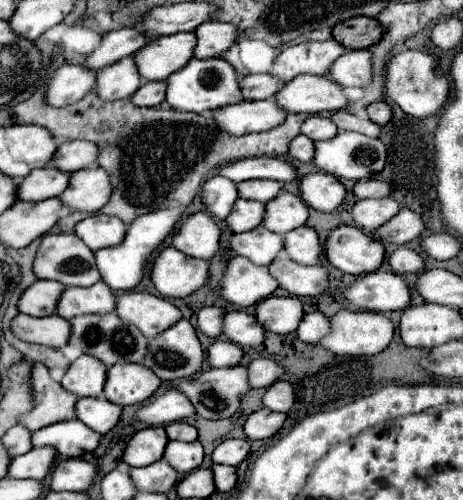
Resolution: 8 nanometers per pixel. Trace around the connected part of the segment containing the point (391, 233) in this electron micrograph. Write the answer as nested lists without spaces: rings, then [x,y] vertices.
[[[402,208],[394,218],[390,218],[386,224],[376,228],[374,236],[382,242],[392,242],[392,244],[402,246],[402,244],[418,238],[422,232],[424,232],[422,216],[408,208]]]

